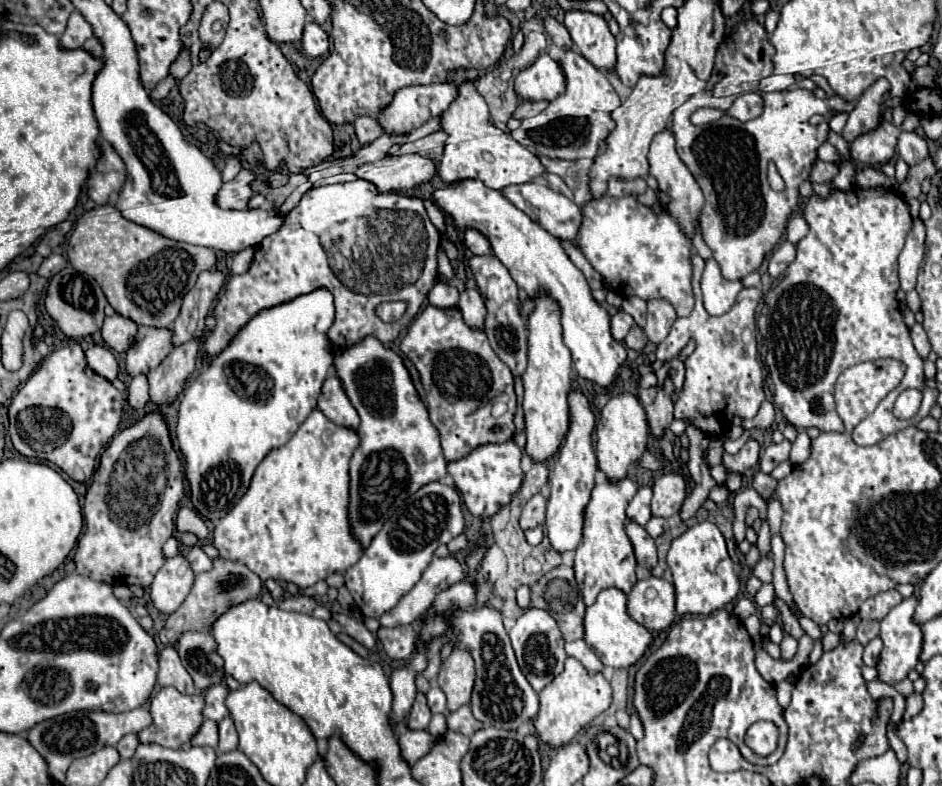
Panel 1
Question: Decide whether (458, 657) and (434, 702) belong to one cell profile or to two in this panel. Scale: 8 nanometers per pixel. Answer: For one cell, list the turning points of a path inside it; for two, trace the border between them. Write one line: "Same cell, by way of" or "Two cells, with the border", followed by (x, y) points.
Two cells, with the border (436, 685), (440, 686), (440, 689), (442, 689), (442, 691), (444, 691), (444, 693), (446, 694), (447, 708), (449, 713)

